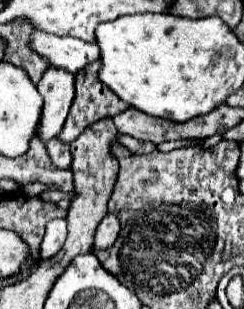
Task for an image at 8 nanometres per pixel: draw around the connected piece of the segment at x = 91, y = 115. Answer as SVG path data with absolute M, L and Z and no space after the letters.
M99 61L89 63L75 75L75 99L59 133L59 139L63 143L71 143L73 139L77 139L93 121L113 117L129 107L117 95L111 95L111 91L107 91L103 83L99 83L95 71L99 71Z

